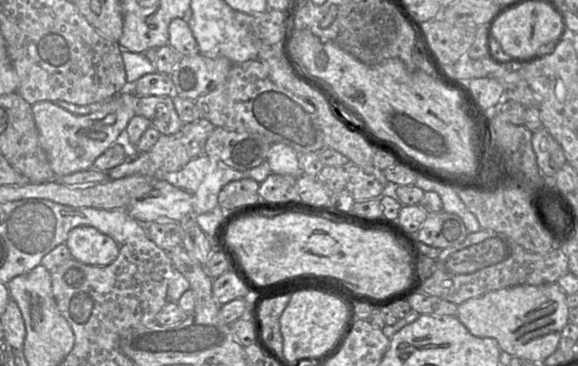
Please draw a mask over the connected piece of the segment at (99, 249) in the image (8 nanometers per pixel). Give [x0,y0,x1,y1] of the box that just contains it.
[65,226,120,267]

